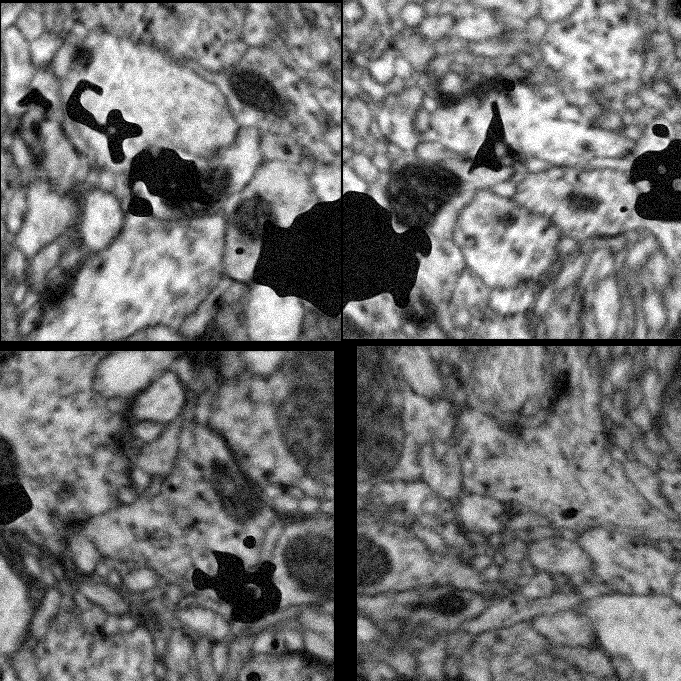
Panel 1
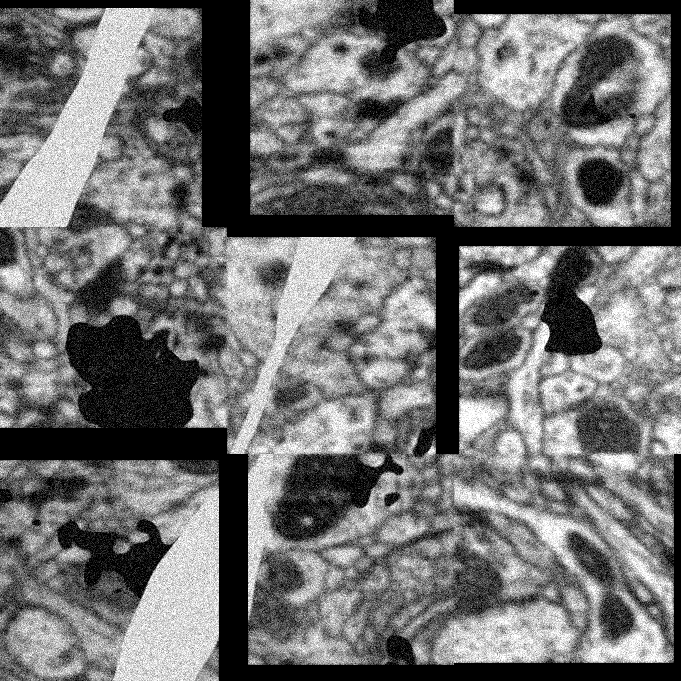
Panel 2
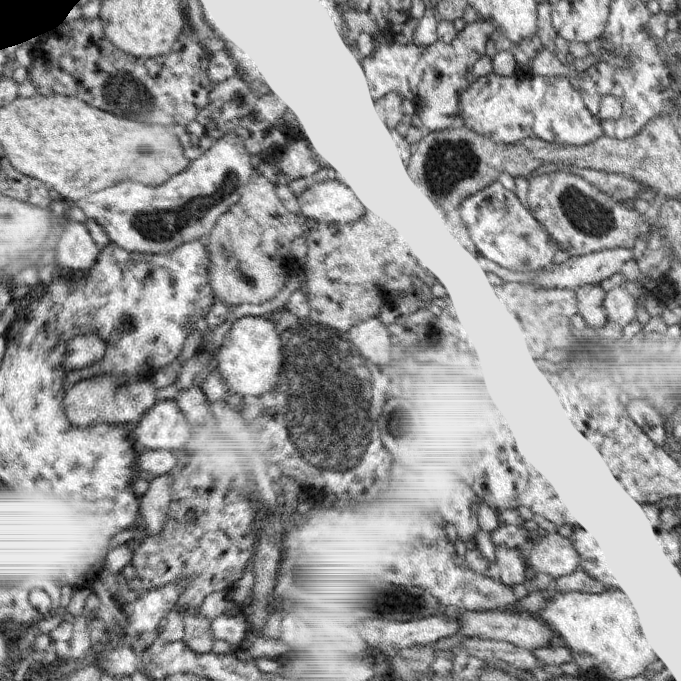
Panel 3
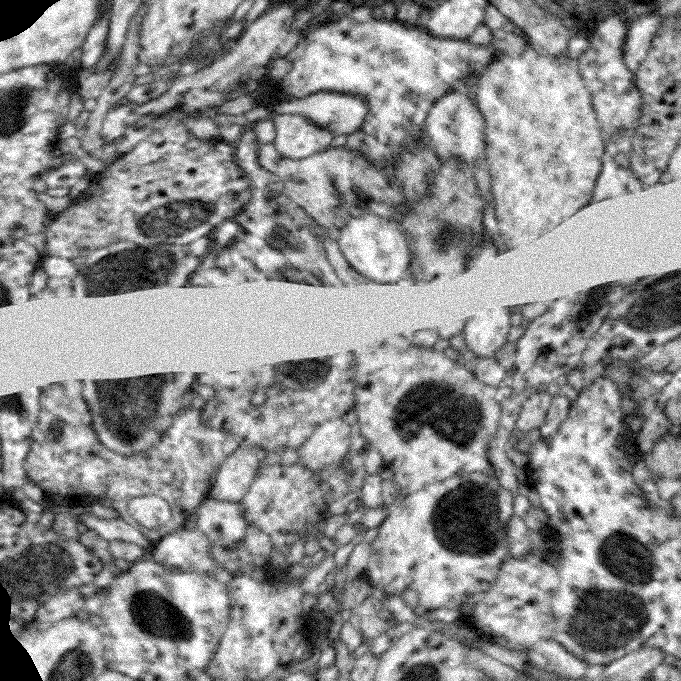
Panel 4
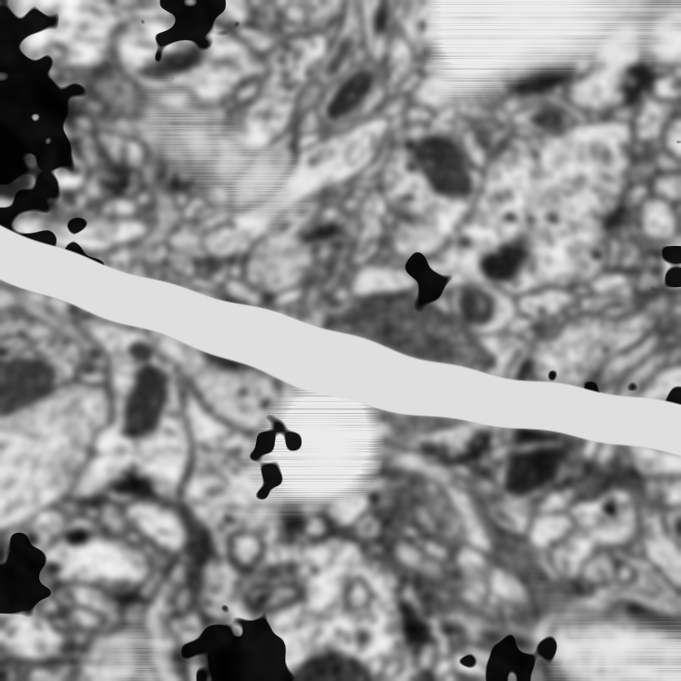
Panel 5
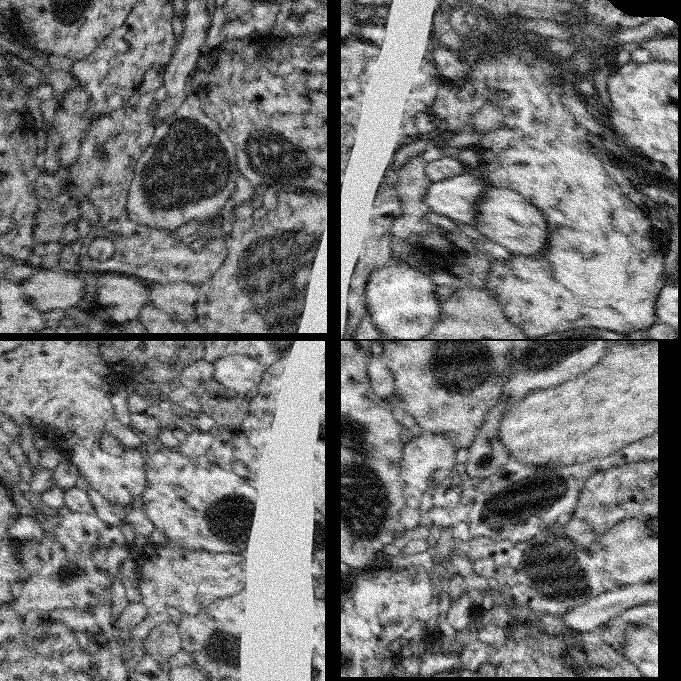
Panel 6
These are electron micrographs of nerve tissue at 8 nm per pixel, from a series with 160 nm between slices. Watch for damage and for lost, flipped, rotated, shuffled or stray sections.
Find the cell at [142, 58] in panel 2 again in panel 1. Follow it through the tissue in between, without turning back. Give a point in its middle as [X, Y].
[162, 402]

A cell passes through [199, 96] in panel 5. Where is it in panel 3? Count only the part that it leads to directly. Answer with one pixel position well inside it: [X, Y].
[506, 5]

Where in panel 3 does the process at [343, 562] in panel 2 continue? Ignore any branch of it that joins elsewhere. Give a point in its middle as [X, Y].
[453, 502]

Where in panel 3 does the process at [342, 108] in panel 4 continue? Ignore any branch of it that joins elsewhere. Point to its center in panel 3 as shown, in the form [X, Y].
[88, 404]

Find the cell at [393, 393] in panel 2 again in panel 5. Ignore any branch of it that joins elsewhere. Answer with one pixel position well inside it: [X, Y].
[649, 124]

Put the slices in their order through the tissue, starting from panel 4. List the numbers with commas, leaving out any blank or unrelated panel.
4, 6, 1, 3, 5, 2

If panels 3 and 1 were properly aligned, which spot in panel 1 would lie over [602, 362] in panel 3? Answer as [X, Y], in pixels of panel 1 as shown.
[584, 414]

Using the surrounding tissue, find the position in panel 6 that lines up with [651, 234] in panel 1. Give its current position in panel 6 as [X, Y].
[112, 569]

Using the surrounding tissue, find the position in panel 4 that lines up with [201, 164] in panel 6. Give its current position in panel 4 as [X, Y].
[128, 276]

